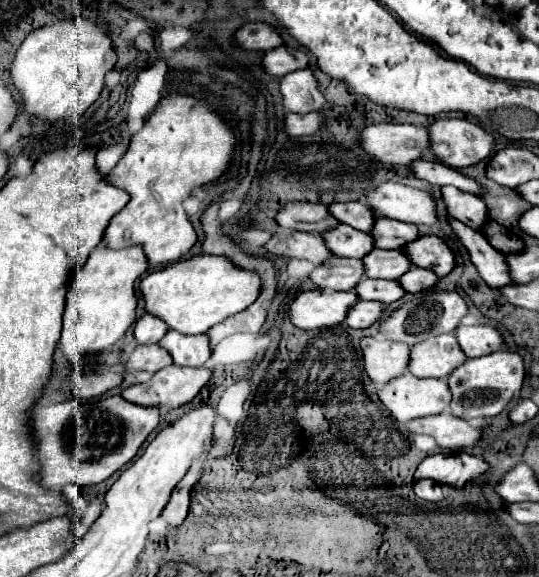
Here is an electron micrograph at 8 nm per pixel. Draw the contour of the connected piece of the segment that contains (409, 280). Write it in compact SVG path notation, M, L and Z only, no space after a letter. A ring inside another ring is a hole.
M411 267L411 271L407 271L407 275L403 275L403 287L409 293L419 293L419 291L427 291L427 289L435 289L439 277L433 271L425 271L421 267Z

